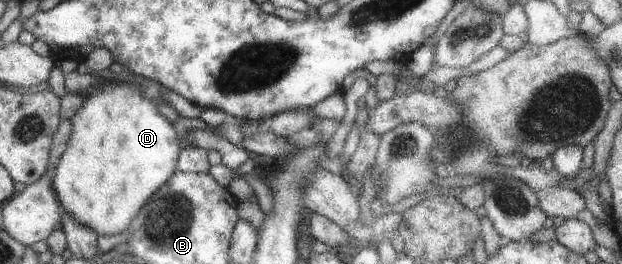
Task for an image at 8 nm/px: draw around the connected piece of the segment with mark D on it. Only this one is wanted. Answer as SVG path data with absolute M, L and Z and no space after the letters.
M125 82L97 83L91 92L81 94L83 104L70 118L71 134L51 174L53 194L60 210L75 222L91 228L97 236L123 232L149 196L153 196L174 173L181 150L172 122L157 112L157 101L143 96L138 85Z

